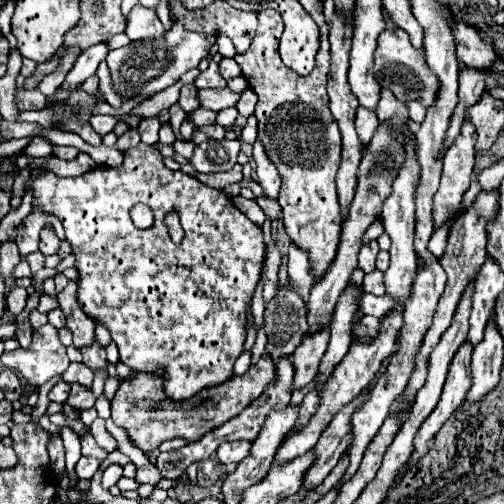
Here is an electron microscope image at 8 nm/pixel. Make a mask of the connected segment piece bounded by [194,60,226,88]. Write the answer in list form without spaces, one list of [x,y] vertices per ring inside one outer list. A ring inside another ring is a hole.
[[[212,60],[210,62],[210,68],[200,72],[194,80],[196,88],[224,88],[226,86],[226,80],[220,76],[220,70],[218,70],[218,64]]]

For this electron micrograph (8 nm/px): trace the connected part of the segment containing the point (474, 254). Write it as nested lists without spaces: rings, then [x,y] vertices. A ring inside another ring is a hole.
[[[482,190],[474,202],[464,210],[462,216],[458,216],[458,220],[454,220],[454,224],[450,226],[450,236],[448,236],[448,246],[446,246],[446,252],[444,256],[440,258],[440,264],[442,268],[446,270],[448,274],[448,284],[446,284],[446,290],[442,294],[442,300],[438,302],[438,312],[434,316],[434,324],[430,326],[430,332],[426,332],[426,340],[422,342],[422,348],[416,356],[416,370],[410,378],[410,384],[406,386],[404,394],[402,396],[408,396],[408,398],[414,398],[416,392],[422,388],[422,384],[426,382],[426,368],[428,368],[428,362],[430,362],[430,354],[432,350],[436,348],[436,344],[440,342],[440,336],[448,330],[448,326],[452,324],[452,318],[454,318],[454,310],[460,302],[460,296],[466,288],[466,284],[476,276],[476,272],[480,270],[480,266],[484,264],[486,260],[486,244],[488,244],[488,232],[486,232],[486,224],[490,220],[496,218],[496,212],[498,212],[498,190]]]

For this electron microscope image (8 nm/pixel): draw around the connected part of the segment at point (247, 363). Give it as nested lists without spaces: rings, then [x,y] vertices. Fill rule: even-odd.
[[[250,351],[242,353],[234,364],[233,374],[241,376],[246,373],[251,367],[251,353]]]

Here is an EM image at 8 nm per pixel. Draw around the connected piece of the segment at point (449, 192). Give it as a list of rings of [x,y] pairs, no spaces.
[[[464,122],[458,140],[448,148],[442,158],[442,180],[434,196],[434,226],[440,228],[462,208],[462,196],[470,188],[474,170],[474,126]]]

